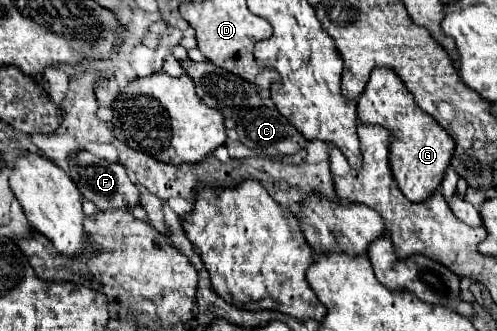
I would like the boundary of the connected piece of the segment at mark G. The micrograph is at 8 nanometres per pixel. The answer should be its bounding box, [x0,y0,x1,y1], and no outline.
[357,68,455,202]

